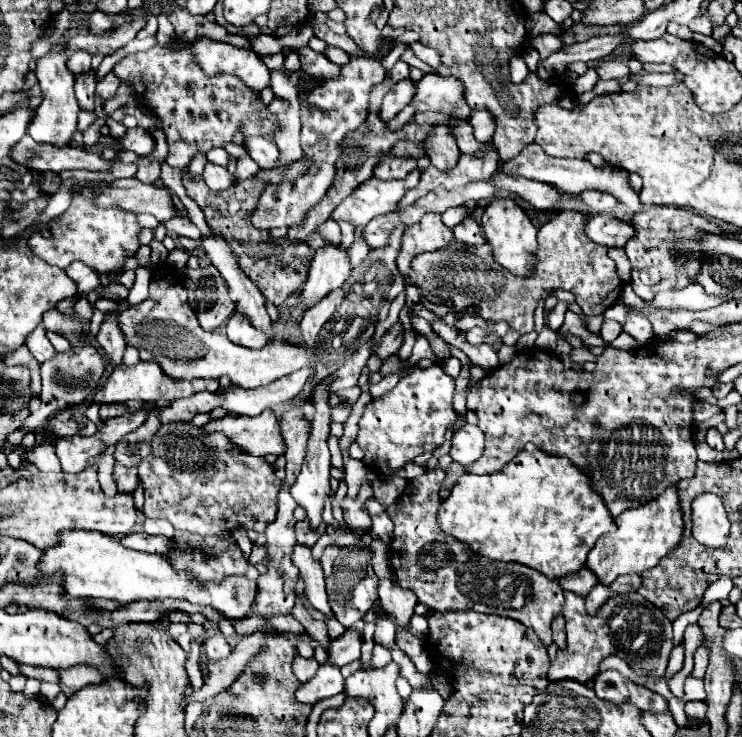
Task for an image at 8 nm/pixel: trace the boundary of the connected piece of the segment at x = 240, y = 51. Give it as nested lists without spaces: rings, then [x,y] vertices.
[[[198,38],[192,44],[192,54],[206,76],[232,74],[256,92],[262,92],[270,86],[270,72],[266,64],[250,48],[236,48],[226,42]]]

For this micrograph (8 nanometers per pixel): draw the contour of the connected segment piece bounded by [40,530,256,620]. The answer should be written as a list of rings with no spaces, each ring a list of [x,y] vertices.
[[[68,530],[60,534],[60,544],[54,548],[48,548],[44,552],[44,558],[40,560],[40,570],[46,574],[52,574],[56,570],[66,570],[66,582],[62,584],[66,588],[66,598],[104,598],[104,600],[116,600],[118,604],[130,604],[134,600],[154,600],[154,598],[174,598],[174,600],[188,600],[190,604],[210,606],[216,610],[222,618],[228,620],[242,620],[250,616],[250,606],[256,596],[256,582],[248,580],[246,576],[228,576],[222,582],[200,582],[186,570],[174,570],[162,554],[148,554],[148,552],[136,552],[124,548],[116,538],[94,532],[94,530]]]

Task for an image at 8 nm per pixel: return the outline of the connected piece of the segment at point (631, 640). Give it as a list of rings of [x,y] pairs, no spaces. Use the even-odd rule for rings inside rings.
[[[564,592],[564,618],[566,618],[566,634],[568,644],[564,650],[558,650],[550,670],[548,680],[564,680],[572,678],[580,684],[586,684],[590,678],[598,674],[600,662],[614,654],[624,652],[628,664],[634,670],[648,670],[650,678],[660,680],[664,676],[670,652],[674,648],[674,636],[672,636],[672,622],[648,600],[644,600],[636,592],[628,594],[616,594],[608,598],[604,608],[596,612],[596,616],[588,614],[584,608],[584,596],[576,596],[572,592]],[[610,636],[616,636],[614,646],[610,646]]]

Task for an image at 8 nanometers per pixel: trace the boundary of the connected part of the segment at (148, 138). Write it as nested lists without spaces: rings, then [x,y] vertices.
[[[136,126],[136,128],[126,130],[126,134],[122,136],[122,146],[124,146],[126,150],[136,152],[138,156],[146,156],[146,154],[150,154],[150,152],[154,150],[156,142],[154,142],[150,130]]]

